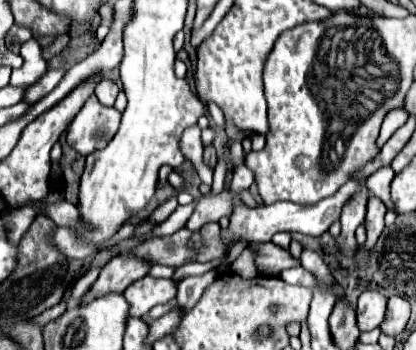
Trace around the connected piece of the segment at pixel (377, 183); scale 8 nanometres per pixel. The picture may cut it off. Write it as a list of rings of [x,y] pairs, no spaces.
[[[382,167],[382,169],[376,171],[376,175],[370,175],[370,177],[366,179],[370,193],[372,193],[372,195],[378,195],[378,197],[386,203],[386,207],[388,207],[390,211],[394,211],[390,198],[390,185],[394,176],[395,172],[392,171],[392,167]]]

